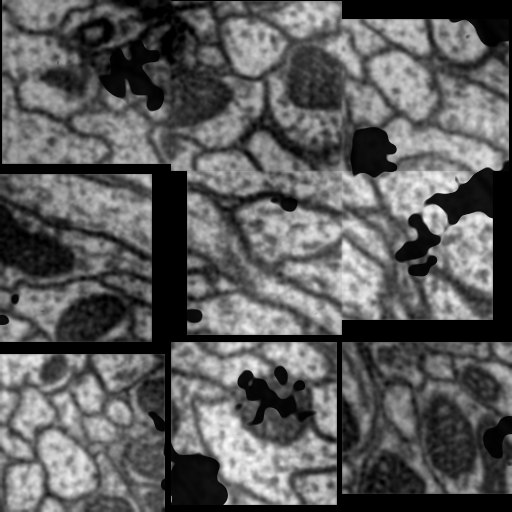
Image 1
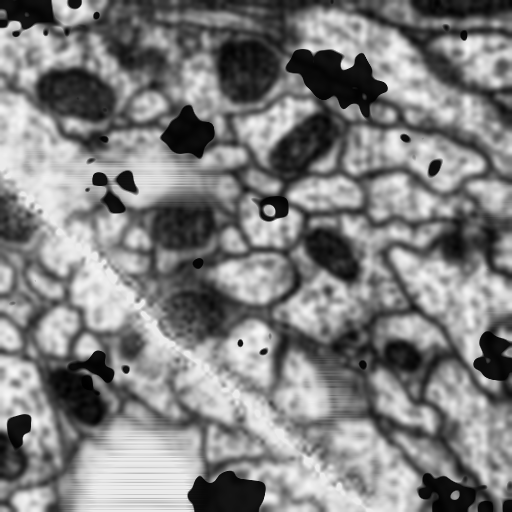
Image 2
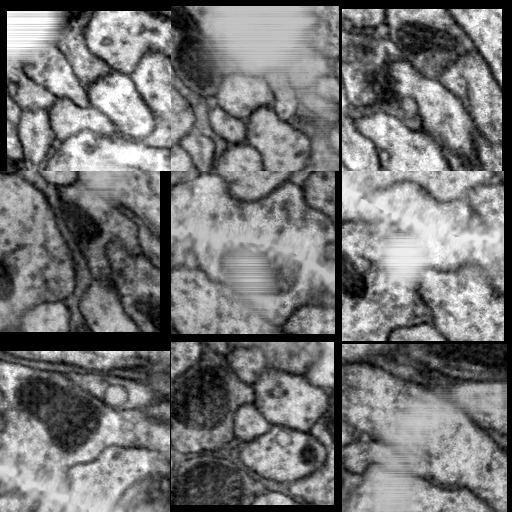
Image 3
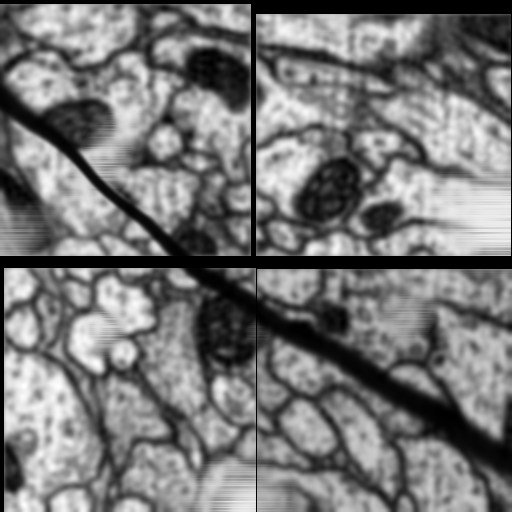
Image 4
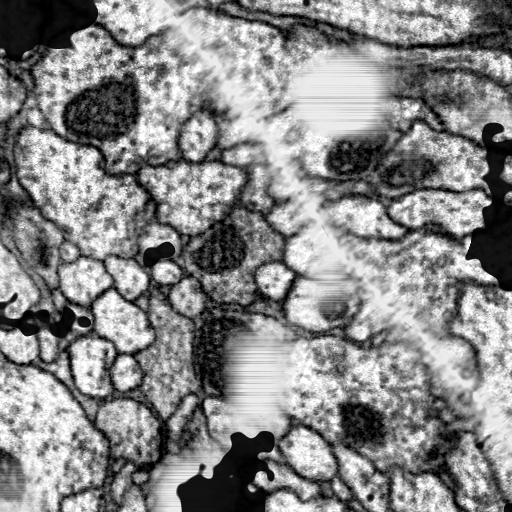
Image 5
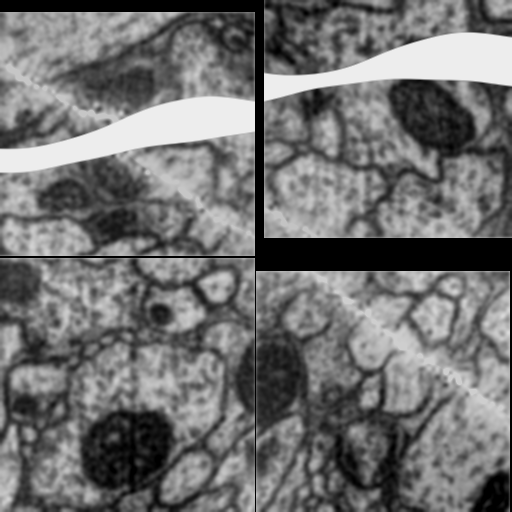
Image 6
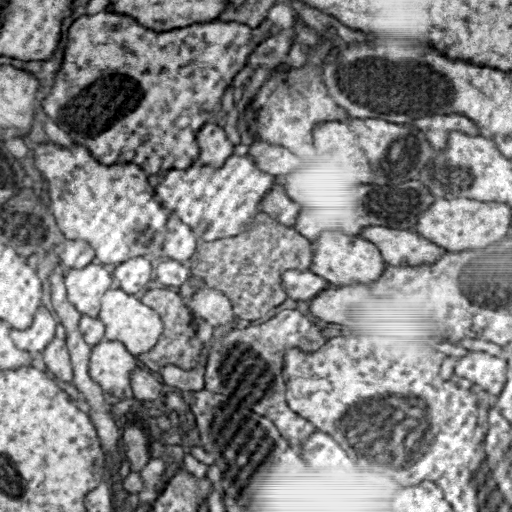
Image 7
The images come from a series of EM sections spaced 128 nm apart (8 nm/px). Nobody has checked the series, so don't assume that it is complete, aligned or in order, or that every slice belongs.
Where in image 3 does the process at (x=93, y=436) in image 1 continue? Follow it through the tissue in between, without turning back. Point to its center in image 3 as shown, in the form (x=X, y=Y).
(x=330, y=112)

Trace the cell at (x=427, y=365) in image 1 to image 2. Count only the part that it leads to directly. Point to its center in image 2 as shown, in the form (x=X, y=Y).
(x=134, y=410)

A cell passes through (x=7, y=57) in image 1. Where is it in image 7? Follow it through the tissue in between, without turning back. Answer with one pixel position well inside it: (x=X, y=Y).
(x=137, y=96)

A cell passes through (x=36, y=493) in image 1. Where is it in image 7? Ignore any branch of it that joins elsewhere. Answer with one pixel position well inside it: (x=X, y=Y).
(x=110, y=366)

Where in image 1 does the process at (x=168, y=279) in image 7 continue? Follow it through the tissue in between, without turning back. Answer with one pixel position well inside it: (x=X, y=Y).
(x=117, y=409)

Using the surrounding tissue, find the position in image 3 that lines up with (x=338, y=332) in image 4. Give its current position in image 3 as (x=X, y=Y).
(x=356, y=298)

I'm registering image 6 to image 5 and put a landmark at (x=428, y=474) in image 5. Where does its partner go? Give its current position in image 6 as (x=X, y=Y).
(x=80, y=492)

